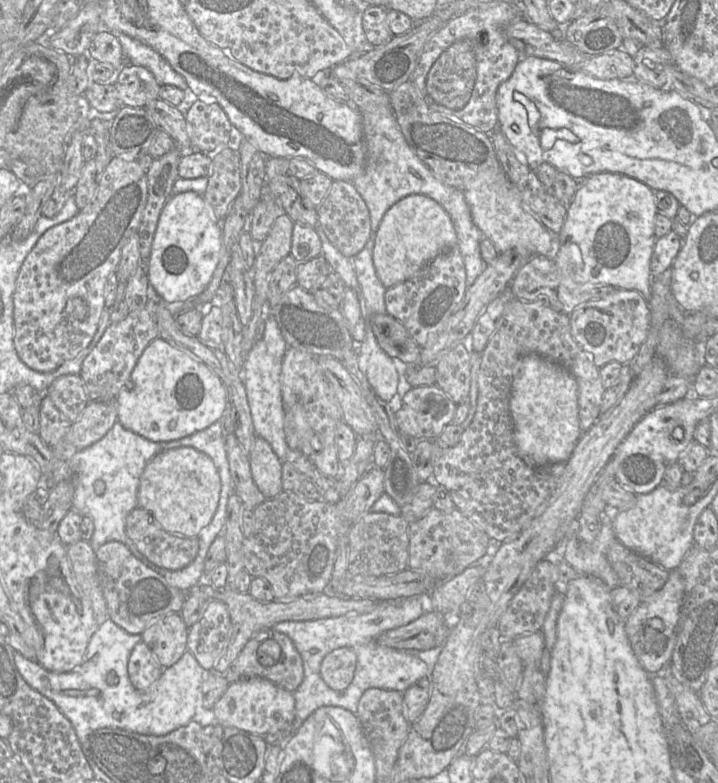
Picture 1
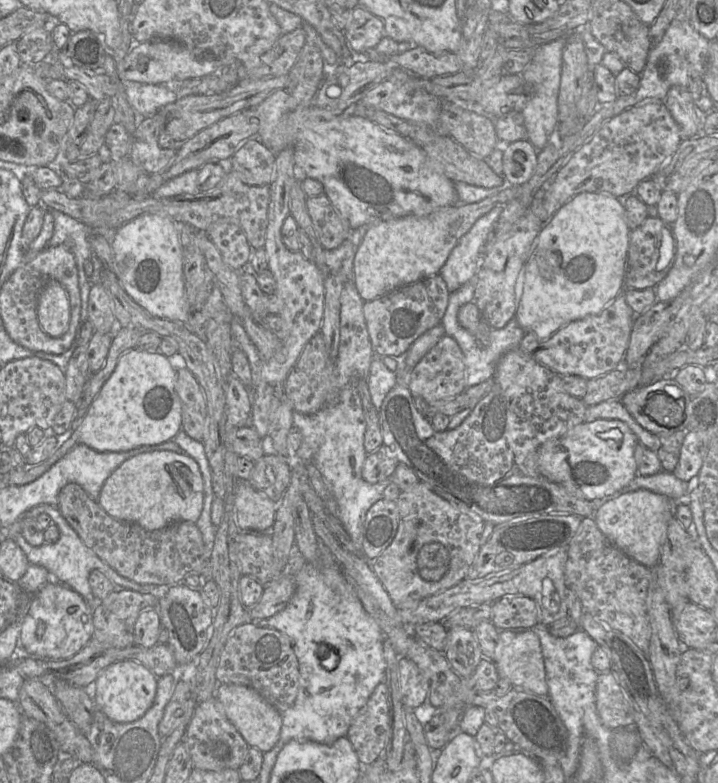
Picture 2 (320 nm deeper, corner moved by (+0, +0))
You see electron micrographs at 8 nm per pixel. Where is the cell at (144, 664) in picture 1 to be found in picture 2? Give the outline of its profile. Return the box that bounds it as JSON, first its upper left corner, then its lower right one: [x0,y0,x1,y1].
[92,660,157,723]

